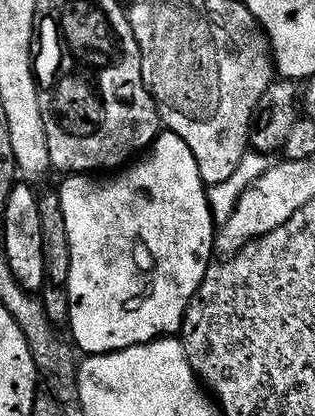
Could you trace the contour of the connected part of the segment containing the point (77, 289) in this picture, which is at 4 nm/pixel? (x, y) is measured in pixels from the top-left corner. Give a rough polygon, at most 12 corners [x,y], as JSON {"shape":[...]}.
{"shape":[[189,145],[57,187],[66,326],[174,336],[217,227]]}

